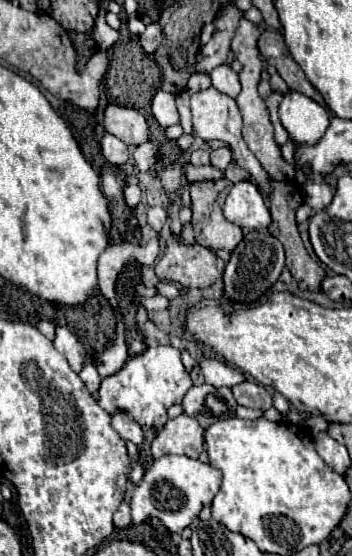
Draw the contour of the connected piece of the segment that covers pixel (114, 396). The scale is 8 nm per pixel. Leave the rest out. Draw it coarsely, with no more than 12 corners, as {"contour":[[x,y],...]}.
{"contour":[[170,345],[128,357],[98,405],[160,431],[192,379]]}

